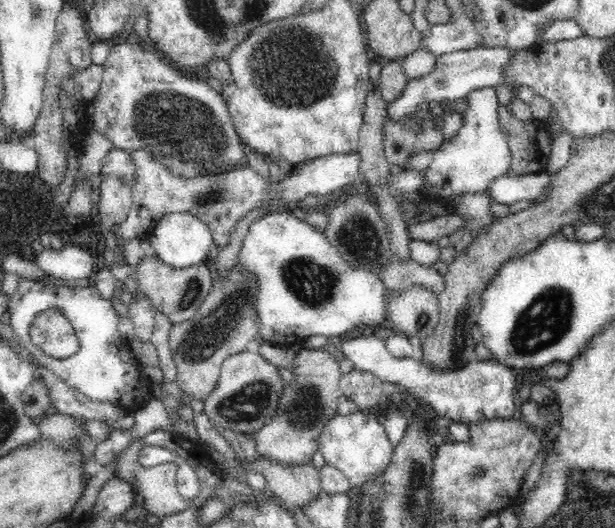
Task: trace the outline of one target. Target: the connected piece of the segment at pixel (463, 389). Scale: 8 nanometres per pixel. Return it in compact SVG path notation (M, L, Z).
M376 336L350 338L340 344L342 354L359 371L375 374L383 382L400 384L418 402L433 408L437 416L448 416L454 423L469 426L474 422L490 418L514 418L517 410L512 407L513 393L516 390L517 370L500 363L497 358L467 362L458 370L432 369L424 365L420 357L397 359L386 348L385 342Z

